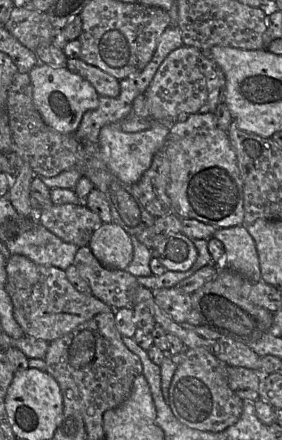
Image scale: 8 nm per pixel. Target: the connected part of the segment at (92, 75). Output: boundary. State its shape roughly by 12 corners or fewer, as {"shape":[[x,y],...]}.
{"shape":[[79,58],[67,68],[99,95],[117,97],[120,80]]}

